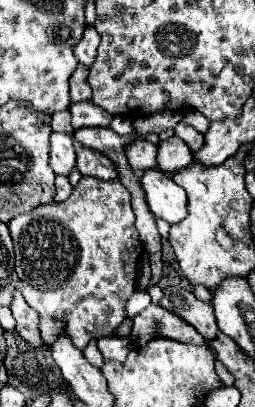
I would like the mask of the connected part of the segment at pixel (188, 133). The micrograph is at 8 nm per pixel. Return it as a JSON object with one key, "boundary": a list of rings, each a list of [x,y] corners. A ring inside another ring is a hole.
{"boundary":[[[183,122],[177,124],[177,126],[175,126],[175,134],[177,134],[179,138],[183,138],[183,140],[187,142],[187,146],[189,146],[193,152],[201,150],[203,144],[205,144],[203,134],[201,134],[199,130],[195,130],[193,126],[189,126],[189,124],[183,124]]]}

